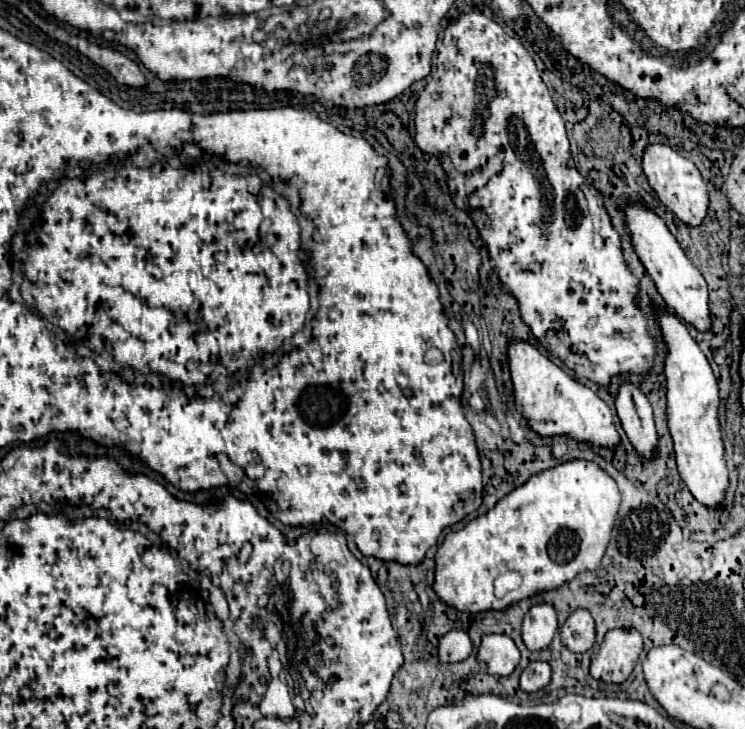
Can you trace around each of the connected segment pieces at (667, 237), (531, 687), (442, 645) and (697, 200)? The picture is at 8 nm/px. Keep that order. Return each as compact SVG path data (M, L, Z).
M643 204L627 206L625 210L627 228L633 238L633 246L637 256L641 258L645 270L653 278L659 294L665 298L667 306L687 324L697 328L699 332L707 332L711 328L711 316L709 316L709 294L707 294L707 282L701 276L701 272L691 264L691 260L681 250L675 236L669 232L665 222L645 208Z
M531 662L521 674L521 690L537 692L551 682L551 666L547 662Z
M451 630L439 640L439 660L441 662L461 662L469 658L473 652L473 644L467 632Z
M651 144L647 146L643 154L643 172L649 178L651 188L657 192L659 200L687 226L699 226L707 218L707 208L709 208L709 192L707 186L701 178L701 172L697 166L683 158L679 152L671 150L665 144Z

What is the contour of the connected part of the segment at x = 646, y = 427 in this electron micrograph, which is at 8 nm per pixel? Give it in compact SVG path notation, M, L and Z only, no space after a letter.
M625 382L617 394L615 408L633 448L643 458L653 458L657 452L657 432L645 394L631 382Z

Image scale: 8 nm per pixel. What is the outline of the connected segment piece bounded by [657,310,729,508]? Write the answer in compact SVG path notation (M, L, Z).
M659 310L657 312L657 324L663 332L663 338L667 342L667 360L665 360L665 378L667 378L667 422L669 430L675 442L675 458L677 458L677 468L681 480L687 484L689 492L695 496L697 502L701 502L707 508L719 508L725 492L729 490L729 470L725 464L725 446L719 430L719 388L717 380L713 376L713 370L697 346L697 342L689 336L687 326L671 312Z

